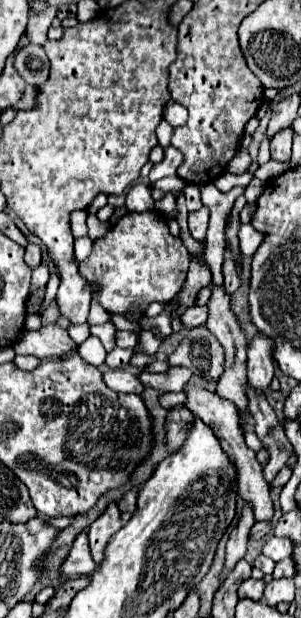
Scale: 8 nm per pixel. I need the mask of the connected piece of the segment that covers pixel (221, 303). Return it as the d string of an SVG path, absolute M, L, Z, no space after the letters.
M212 286L212 296L208 300L208 322L206 326L212 330L212 334L216 334L216 338L220 340L220 344L226 350L226 368L224 374L218 382L216 394L222 394L222 398L228 398L230 402L236 402L236 406L240 406L240 412L244 414L248 410L248 396L244 394L244 380L246 380L246 348L248 348L248 340L244 336L244 332L240 330L240 324L234 316L234 312L230 310L230 294L224 290L224 286Z

